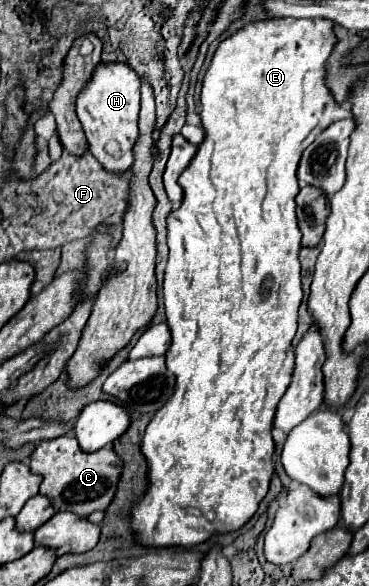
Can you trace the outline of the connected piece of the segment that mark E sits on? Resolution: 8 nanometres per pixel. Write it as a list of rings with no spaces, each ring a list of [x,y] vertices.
[[[265,19],[257,23],[245,25],[241,31],[225,39],[207,69],[203,91],[201,91],[201,121],[205,127],[205,141],[201,143],[195,159],[181,175],[179,183],[185,191],[185,199],[179,211],[173,211],[167,219],[167,245],[169,259],[165,267],[165,283],[163,283],[163,299],[165,299],[165,315],[171,331],[171,347],[165,353],[167,369],[175,375],[175,389],[171,399],[155,413],[151,423],[145,429],[141,441],[141,453],[147,461],[147,481],[149,487],[137,505],[131,509],[131,529],[135,533],[135,541],[143,547],[195,547],[205,543],[217,533],[231,533],[241,529],[259,509],[259,503],[269,491],[269,483],[273,477],[273,453],[275,441],[271,437],[273,417],[279,399],[287,391],[291,383],[291,373],[295,367],[295,355],[291,341],[297,331],[297,309],[303,299],[301,291],[301,275],[299,275],[299,259],[297,253],[301,249],[301,231],[297,227],[295,217],[295,197],[299,193],[297,183],[297,165],[301,153],[315,141],[315,137],[339,119],[353,118],[353,113],[345,107],[339,107],[329,89],[325,87],[325,61],[329,59],[337,39],[333,33],[333,21],[329,19]]]

